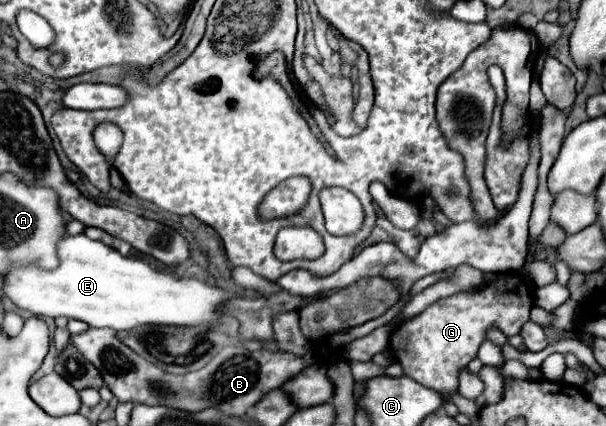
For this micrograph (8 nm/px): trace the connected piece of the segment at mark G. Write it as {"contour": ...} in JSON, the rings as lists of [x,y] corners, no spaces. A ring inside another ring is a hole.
{"contour":[[[489,274],[487,284],[481,290],[441,298],[423,314],[401,322],[391,334],[389,344],[397,352],[397,360],[407,376],[445,396],[447,392],[457,390],[459,372],[475,358],[485,340],[485,332],[495,326],[505,336],[519,334],[521,326],[529,320],[531,306],[533,294],[523,280],[519,282],[513,274]],[[517,284],[521,284],[521,294],[517,292]]]}

